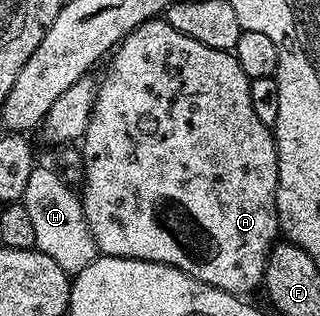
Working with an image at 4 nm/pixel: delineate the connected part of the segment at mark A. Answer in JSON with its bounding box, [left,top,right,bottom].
[81,17,281,296]

